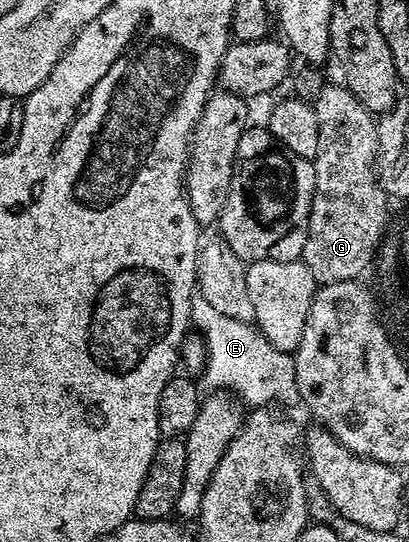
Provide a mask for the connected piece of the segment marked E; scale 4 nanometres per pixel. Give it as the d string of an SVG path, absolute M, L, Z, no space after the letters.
M200 294L191 297L191 318L198 335L207 344L207 363L205 377L215 390L234 390L247 406L271 406L274 400L295 400L299 395L295 385L295 361L292 353L283 352L273 346L254 323L227 318L210 305Z

